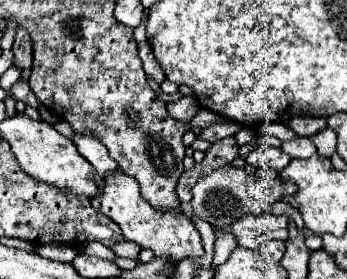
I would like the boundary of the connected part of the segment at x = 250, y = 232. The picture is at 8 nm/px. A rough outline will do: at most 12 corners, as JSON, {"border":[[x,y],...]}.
{"border":[[245,215],[229,227],[241,247],[287,239],[287,217]]}

